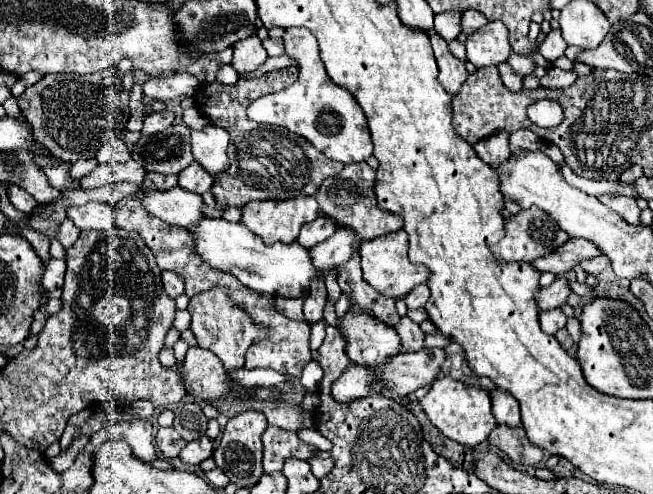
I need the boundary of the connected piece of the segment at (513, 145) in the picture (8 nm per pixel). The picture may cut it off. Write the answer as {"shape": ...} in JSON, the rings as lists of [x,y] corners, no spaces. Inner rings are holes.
{"shape":[[[517,130],[517,132],[510,134],[509,146],[510,151],[517,156],[517,154],[521,154],[521,150],[529,150],[529,152],[539,150],[541,138],[535,136],[531,130]]]}

